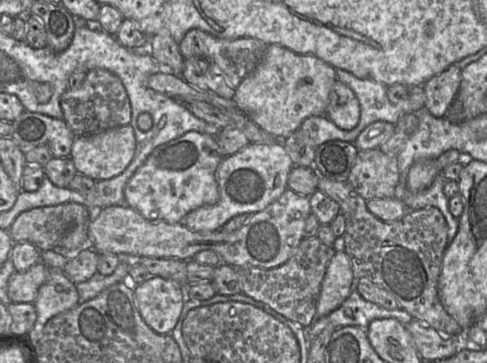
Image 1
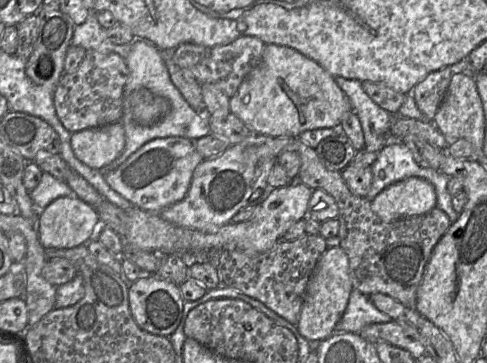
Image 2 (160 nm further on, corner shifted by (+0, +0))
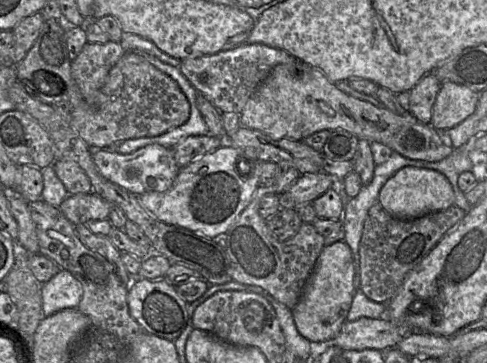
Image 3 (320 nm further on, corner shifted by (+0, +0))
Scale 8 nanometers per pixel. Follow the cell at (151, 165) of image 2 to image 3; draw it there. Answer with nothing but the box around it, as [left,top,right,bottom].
[91,144,180,196]

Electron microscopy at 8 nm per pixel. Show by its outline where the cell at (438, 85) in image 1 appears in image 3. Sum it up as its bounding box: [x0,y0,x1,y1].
[409,74,442,124]

